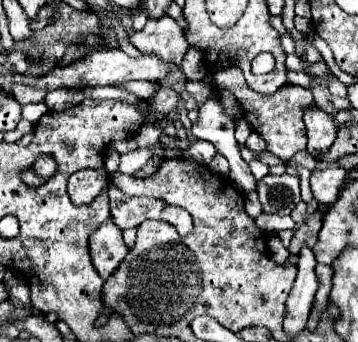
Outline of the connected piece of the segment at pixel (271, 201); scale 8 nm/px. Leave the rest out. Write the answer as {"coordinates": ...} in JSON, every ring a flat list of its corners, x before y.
{"coordinates":[[268,174,256,186,262,210,268,214,290,214,300,202,300,180,296,174]]}

